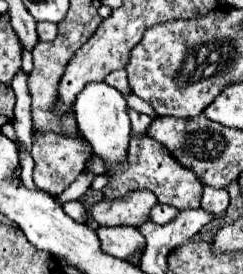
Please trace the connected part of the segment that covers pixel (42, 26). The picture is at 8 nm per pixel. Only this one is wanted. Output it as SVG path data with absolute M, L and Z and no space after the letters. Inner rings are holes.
M40 22L38 24L38 38L40 42L52 42L58 36L58 28L52 22Z

